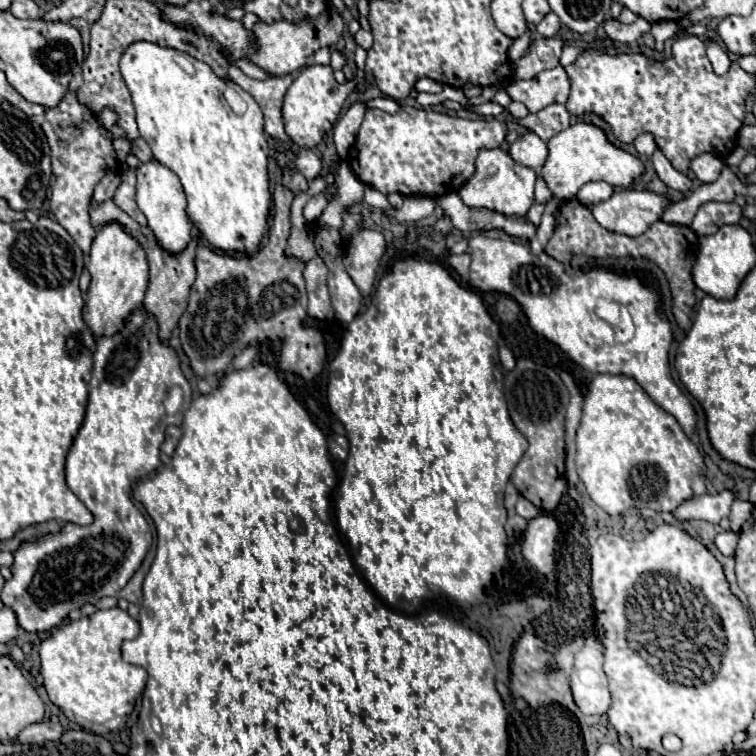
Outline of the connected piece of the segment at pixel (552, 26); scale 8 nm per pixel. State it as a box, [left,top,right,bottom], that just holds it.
[536,13,560,37]

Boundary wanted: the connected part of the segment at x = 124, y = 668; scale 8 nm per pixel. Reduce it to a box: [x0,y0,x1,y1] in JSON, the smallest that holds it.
[40,607,148,733]

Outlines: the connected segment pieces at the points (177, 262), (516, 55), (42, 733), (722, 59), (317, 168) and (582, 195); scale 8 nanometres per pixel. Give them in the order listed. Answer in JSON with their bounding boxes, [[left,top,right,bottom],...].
[[90,201,204,341],[508,29,530,61],[18,719,64,743],[706,41,730,75],[292,149,322,181],[578,181,614,203]]

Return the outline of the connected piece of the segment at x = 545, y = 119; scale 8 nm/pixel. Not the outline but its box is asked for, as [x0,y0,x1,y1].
[515,103,570,141]

